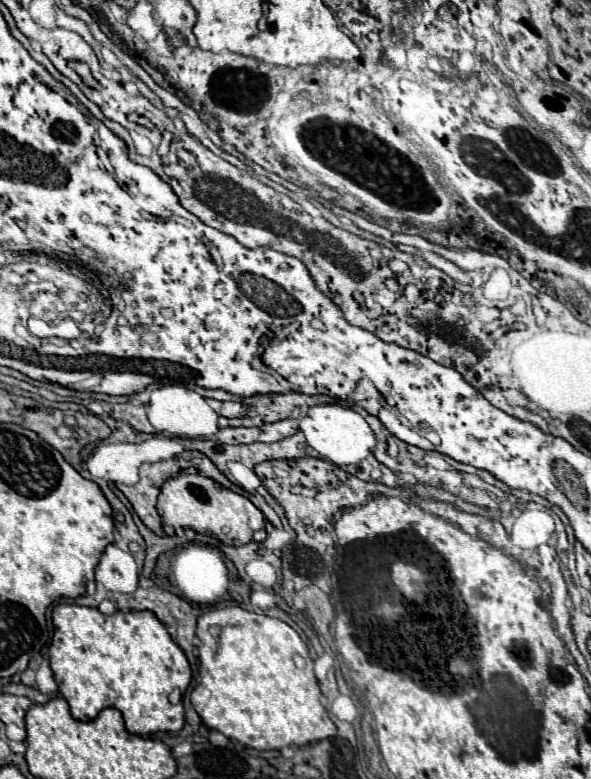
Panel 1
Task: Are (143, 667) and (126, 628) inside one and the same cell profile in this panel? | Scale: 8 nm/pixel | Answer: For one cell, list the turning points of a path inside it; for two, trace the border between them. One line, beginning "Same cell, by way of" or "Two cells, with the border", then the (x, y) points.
Same cell, by way of (141, 663)

